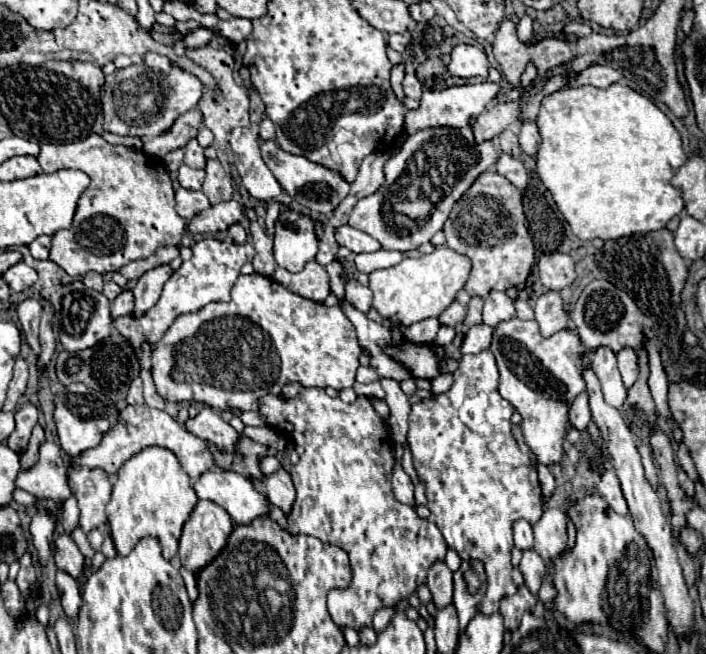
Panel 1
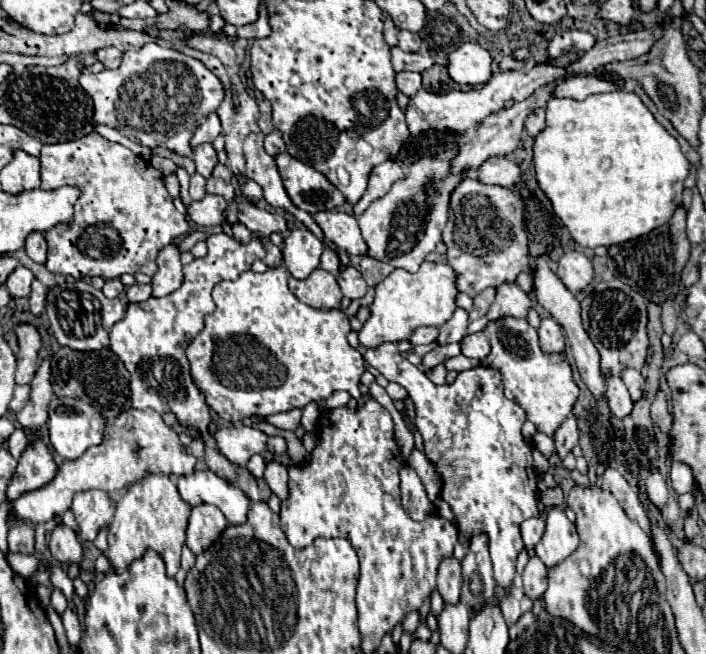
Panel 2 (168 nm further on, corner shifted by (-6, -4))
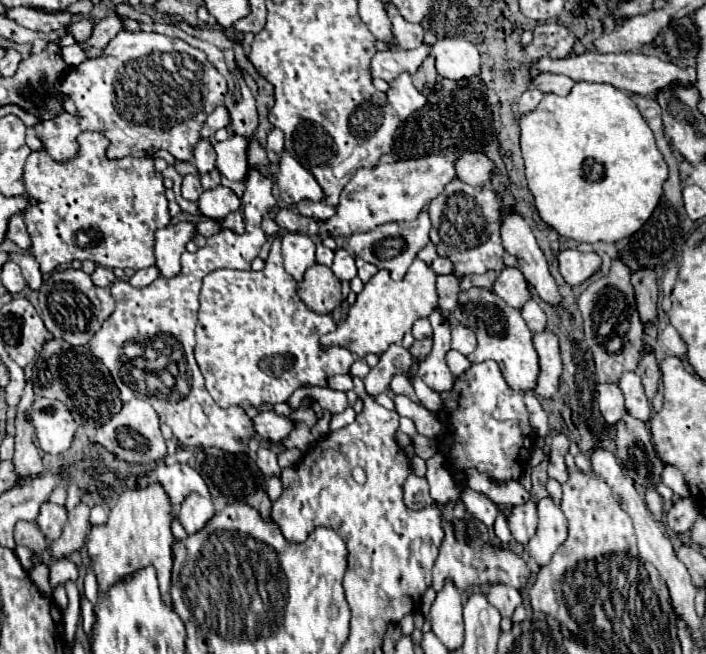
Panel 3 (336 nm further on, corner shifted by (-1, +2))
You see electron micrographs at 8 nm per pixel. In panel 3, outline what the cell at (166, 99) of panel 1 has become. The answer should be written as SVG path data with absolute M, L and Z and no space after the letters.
M119 31L103 51L99 59L87 59L79 67L71 67L65 73L61 83L63 93L77 105L79 117L69 113L61 113L51 121L39 123L41 141L45 143L49 155L55 161L67 161L77 153L75 137L81 131L99 131L109 141L111 147L107 157L117 159L125 155L143 157L149 147L167 149L175 159L193 161L193 147L201 139L199 129L203 127L205 117L219 105L223 105L223 97L227 93L227 83L223 75L207 61L207 55L181 39L159 35L159 33L143 33L143 31Z

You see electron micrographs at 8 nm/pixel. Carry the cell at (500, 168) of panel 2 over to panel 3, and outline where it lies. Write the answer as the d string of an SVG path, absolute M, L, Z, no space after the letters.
M463 153L455 163L457 177L469 185L487 185L493 177L495 163L485 153Z

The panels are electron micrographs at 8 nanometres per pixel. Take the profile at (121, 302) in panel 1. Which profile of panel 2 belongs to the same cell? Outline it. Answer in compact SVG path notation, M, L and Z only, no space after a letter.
M134 283L132 287L126 287L126 297L128 301L146 301L148 297L152 295L152 285L140 285L140 283Z

